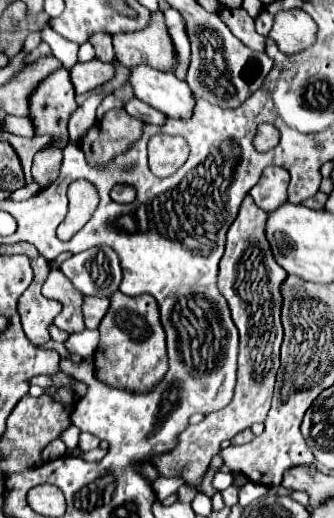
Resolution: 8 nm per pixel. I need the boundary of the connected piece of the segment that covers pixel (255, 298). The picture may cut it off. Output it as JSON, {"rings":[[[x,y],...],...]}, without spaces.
{"rings":[[[247,196],[239,208],[237,220],[231,224],[227,232],[225,254],[219,262],[219,280],[217,288],[225,296],[231,318],[239,330],[239,368],[237,368],[237,384],[231,404],[223,410],[211,412],[203,422],[189,426],[181,436],[179,444],[173,452],[157,456],[153,464],[157,466],[161,476],[181,476],[187,482],[199,486],[211,458],[219,452],[219,444],[223,440],[231,440],[237,432],[251,428],[255,422],[265,422],[267,412],[271,408],[275,374],[279,370],[279,346],[283,340],[281,326],[281,280],[285,280],[287,272],[275,262],[269,242],[265,238],[265,212],[253,204],[253,198]]]}

